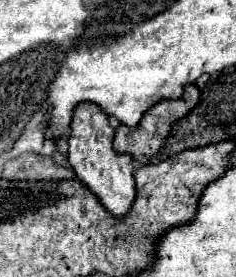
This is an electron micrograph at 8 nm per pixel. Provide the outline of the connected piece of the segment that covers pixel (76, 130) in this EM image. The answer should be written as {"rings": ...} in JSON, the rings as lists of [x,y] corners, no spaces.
{"rings":[[[81,103],[71,121],[69,137],[69,165],[73,167],[77,179],[89,187],[101,205],[115,217],[125,217],[135,201],[135,177],[133,159],[129,155],[119,155],[113,149],[115,131],[109,125],[109,117],[93,103]]]}

